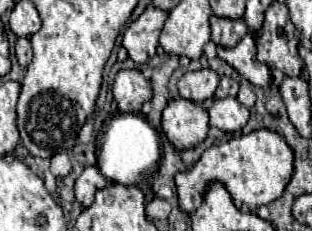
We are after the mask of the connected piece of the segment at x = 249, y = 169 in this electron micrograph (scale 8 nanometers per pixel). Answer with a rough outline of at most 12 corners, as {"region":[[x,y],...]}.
{"region":[[272,130],[210,146],[188,172],[256,212],[284,192],[294,154]]}

